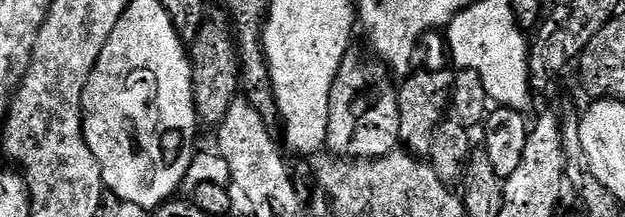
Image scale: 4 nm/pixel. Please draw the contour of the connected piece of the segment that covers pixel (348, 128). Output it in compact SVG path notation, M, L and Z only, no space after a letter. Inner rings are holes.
M349 52L334 76L326 146L337 158L385 158L400 146L400 95L387 65L371 61L360 62L355 52Z

